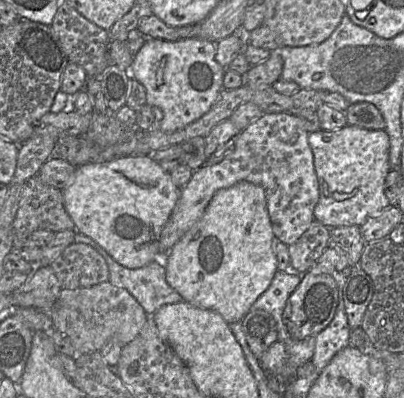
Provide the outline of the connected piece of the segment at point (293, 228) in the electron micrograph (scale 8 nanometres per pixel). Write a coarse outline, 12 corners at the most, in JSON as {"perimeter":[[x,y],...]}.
{"perimeter":[[264,113],[193,171],[159,238],[167,254],[214,194],[265,190],[275,238],[314,220],[319,184],[297,115]]}

